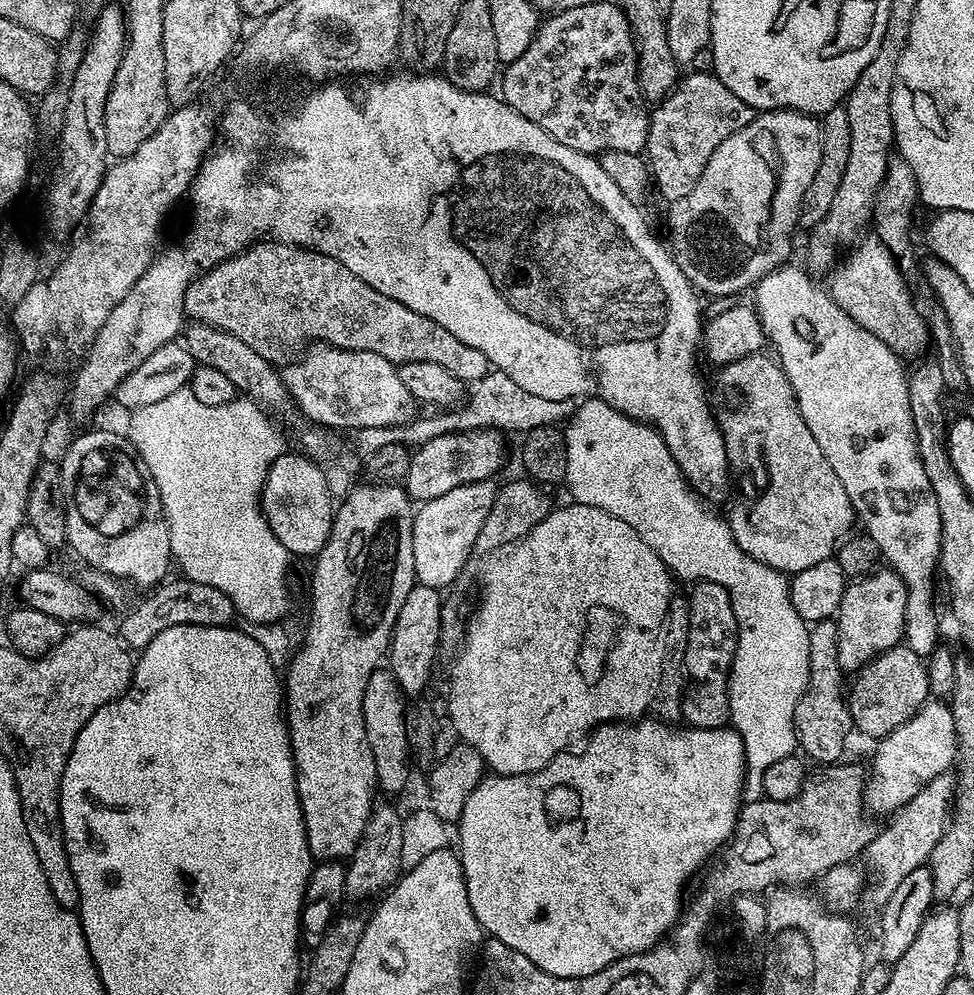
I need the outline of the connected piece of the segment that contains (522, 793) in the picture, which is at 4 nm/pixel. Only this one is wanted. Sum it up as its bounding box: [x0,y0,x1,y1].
[458,718,745,978]

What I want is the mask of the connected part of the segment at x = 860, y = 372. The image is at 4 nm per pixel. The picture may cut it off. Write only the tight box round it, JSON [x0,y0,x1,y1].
[754,262,942,657]

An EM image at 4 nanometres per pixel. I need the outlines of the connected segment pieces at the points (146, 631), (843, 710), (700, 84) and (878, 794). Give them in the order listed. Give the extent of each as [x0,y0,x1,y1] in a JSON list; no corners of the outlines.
[[118,578,236,650],[795,619,853,764],[646,71,754,202],[864,699,957,814]]

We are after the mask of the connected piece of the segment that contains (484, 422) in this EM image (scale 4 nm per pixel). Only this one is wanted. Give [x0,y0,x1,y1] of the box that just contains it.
[374,370,577,446]

